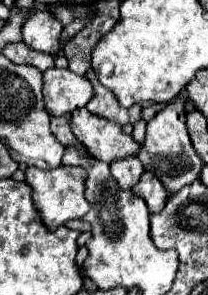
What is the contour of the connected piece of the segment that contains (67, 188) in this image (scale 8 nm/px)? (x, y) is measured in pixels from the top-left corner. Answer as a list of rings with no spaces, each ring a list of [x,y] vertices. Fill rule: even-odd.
[[[61,165],[51,171],[29,167],[25,171],[25,183],[31,185],[35,207],[49,229],[57,229],[71,219],[81,219],[89,211],[89,201],[85,199],[85,171],[81,167]]]

